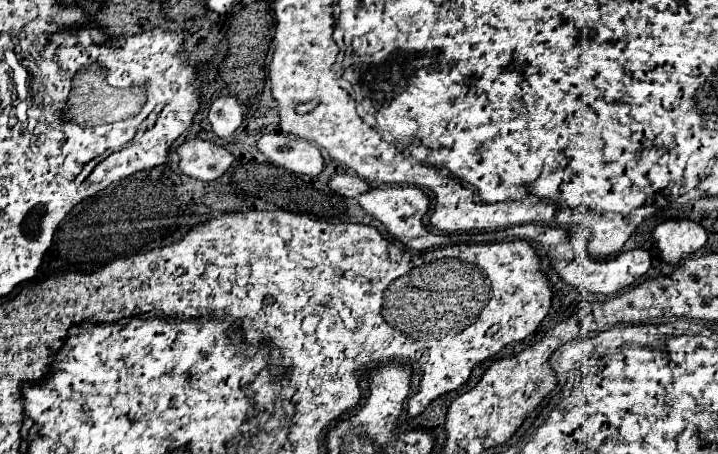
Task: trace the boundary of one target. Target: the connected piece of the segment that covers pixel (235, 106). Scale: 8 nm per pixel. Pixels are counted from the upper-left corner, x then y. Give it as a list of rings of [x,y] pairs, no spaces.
[[[219,95],[209,107],[211,131],[225,143],[237,143],[235,132],[243,121],[242,105],[231,95]]]

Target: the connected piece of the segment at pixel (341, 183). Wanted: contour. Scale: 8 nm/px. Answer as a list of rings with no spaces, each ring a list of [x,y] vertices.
[[[335,173],[335,175],[331,175],[327,185],[329,185],[331,191],[335,191],[339,195],[345,195],[345,197],[357,197],[363,191],[371,189],[361,177],[349,175],[349,173]]]

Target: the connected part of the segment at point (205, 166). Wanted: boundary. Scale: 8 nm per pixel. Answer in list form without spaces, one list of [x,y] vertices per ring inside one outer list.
[[[201,139],[185,141],[177,147],[177,155],[179,169],[185,175],[201,181],[213,181],[221,177],[233,163],[233,155],[227,149]]]

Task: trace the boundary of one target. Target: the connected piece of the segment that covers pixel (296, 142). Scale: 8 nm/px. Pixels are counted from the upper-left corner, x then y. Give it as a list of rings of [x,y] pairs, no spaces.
[[[273,133],[263,135],[255,147],[289,171],[305,175],[319,175],[323,171],[323,157],[319,149],[307,139],[293,139],[291,135]]]

